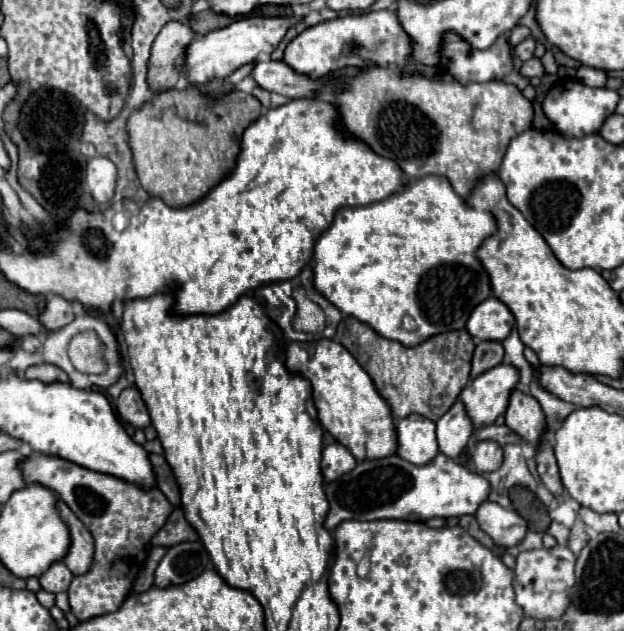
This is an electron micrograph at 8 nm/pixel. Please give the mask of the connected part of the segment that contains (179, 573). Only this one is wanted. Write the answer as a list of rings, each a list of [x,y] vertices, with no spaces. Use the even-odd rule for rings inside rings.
[[[200,542],[176,544],[160,560],[154,574],[154,586],[168,588],[190,582],[192,578],[200,576],[206,570],[206,566],[208,566],[208,552]]]

